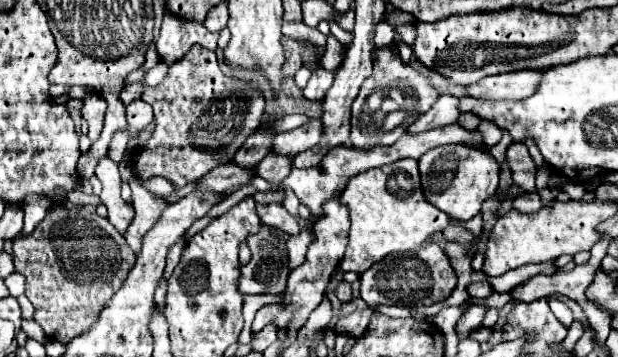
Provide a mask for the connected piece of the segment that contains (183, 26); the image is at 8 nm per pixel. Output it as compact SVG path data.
M165 16L161 36L155 42L155 52L161 62L171 66L179 62L195 44L215 50L217 38L219 34L209 32L203 24L191 24L187 20L175 20L175 16Z

